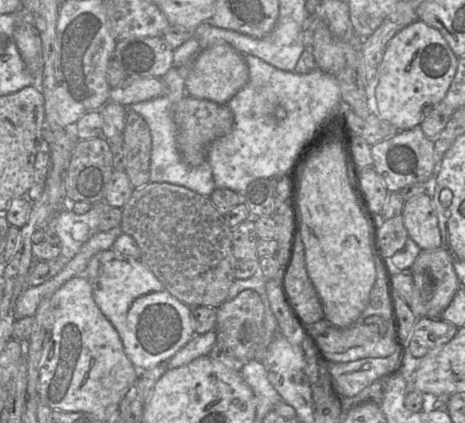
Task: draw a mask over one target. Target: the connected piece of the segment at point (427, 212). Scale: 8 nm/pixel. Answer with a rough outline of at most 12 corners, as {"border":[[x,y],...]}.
{"border":[[433,198],[405,202],[408,236],[422,250],[442,247]]}

